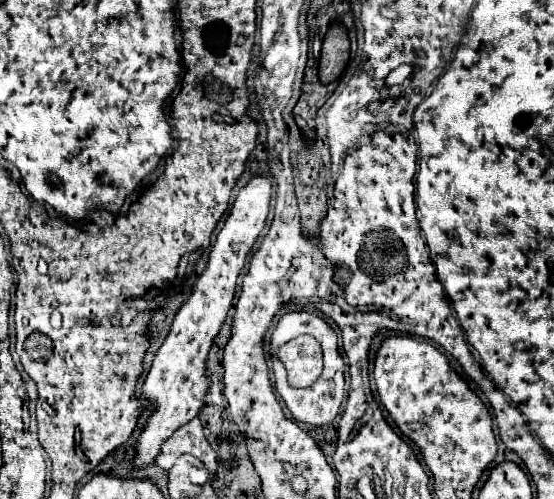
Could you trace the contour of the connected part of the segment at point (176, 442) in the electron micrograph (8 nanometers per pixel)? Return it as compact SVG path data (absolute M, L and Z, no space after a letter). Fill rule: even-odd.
M194 417L192 421L182 425L178 431L174 431L174 435L162 445L162 451L156 457L156 465L168 471L176 463L176 459L184 453L190 453L202 459L210 473L216 471L216 453L212 451L204 435L204 425L198 417Z

